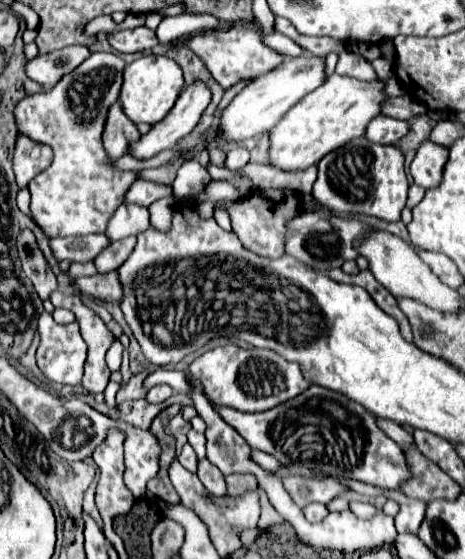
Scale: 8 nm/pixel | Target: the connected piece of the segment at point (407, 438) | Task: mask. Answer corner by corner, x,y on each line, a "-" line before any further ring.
376,418
378,420
378,426
406,452
406,448
410,448
410,446
416,446
414,444
414,438
412,438
412,434
410,432
406,432
402,426
398,426
396,422
390,422
390,420
384,420
384,418

